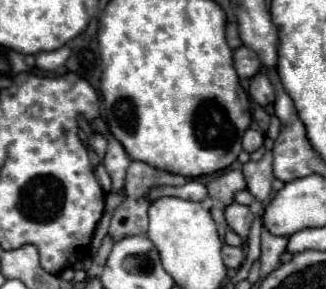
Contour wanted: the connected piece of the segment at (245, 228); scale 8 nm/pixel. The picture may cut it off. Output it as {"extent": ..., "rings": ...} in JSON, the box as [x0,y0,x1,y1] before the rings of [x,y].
{"extent":[224,202,254,240],"rings":[[[232,202],[232,204],[226,206],[224,214],[226,214],[228,226],[230,226],[242,240],[246,240],[246,236],[248,236],[248,232],[250,232],[250,226],[252,226],[252,220],[254,220],[254,214],[250,212],[250,208],[248,208],[248,206],[242,206],[242,204],[238,204],[238,202]]]}

